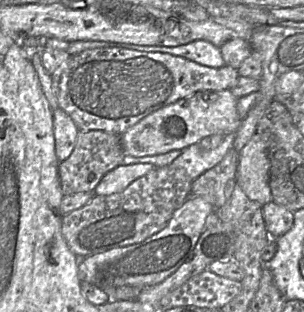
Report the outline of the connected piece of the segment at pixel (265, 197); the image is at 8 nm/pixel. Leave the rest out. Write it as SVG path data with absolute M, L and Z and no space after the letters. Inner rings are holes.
M254 134L239 152L236 184L252 201L264 205L273 201L269 185L270 159L265 141Z

